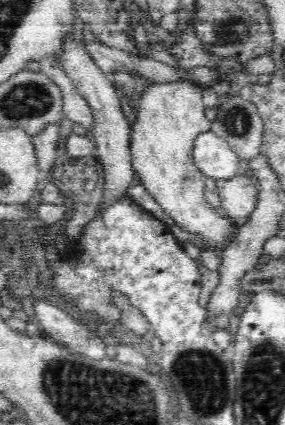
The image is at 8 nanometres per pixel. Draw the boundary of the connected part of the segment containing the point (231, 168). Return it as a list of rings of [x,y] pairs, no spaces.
[[[214,131],[197,135],[193,145],[194,163],[207,176],[214,179],[229,179],[239,174],[240,158],[230,144]]]

